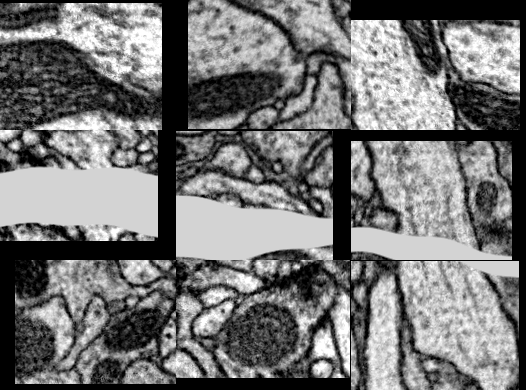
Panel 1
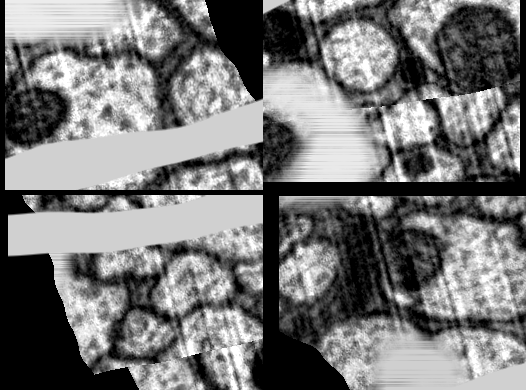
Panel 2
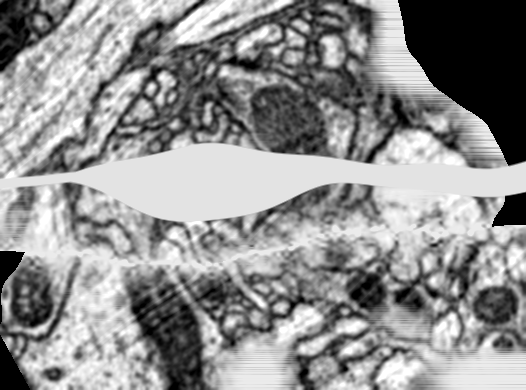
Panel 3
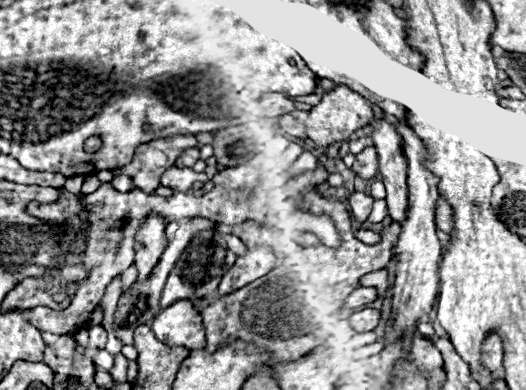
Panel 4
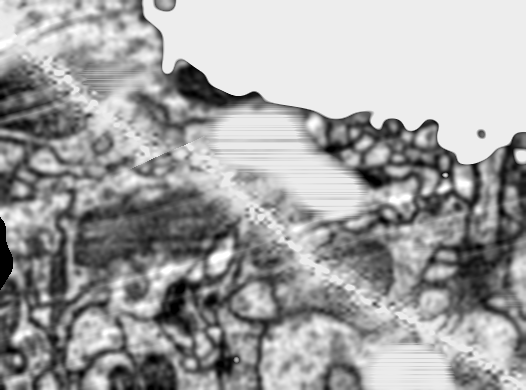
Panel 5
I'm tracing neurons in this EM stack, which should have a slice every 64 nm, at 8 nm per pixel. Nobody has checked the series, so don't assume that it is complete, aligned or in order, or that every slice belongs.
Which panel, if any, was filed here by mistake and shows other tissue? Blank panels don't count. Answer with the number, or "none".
2

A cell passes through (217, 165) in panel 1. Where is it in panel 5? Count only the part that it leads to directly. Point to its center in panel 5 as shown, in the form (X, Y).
(339, 139)

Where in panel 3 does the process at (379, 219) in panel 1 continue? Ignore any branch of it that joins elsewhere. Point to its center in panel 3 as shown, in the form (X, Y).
(147, 39)

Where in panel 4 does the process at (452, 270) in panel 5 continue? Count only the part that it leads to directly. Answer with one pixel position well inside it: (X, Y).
(362, 295)

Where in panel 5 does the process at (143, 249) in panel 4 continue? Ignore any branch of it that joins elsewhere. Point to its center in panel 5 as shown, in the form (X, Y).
(216, 265)

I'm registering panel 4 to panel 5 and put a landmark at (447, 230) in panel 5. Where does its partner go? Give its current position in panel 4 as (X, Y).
(380, 255)

